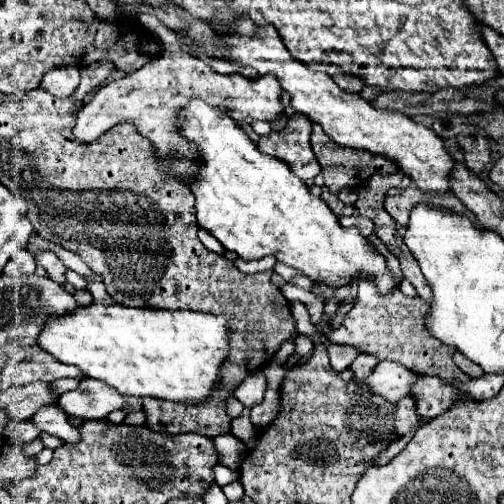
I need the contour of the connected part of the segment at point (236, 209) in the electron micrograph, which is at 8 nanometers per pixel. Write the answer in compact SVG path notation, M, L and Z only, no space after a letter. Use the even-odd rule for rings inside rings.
M193 99L189 107L181 111L179 119L183 135L189 141L195 141L201 151L199 173L189 185L197 201L197 223L215 239L219 239L225 249L237 253L247 261L273 255L277 261L301 271L313 283L325 283L329 287L349 285L361 275L373 277L373 283L381 295L391 293L399 287L393 271L387 269L385 257L365 237L361 237L359 229L341 227L337 215L327 207L327 203L321 197L311 195L311 189L305 187L305 183L289 169L289 165L261 153L257 145L247 137L247 133L229 115L207 105L201 99Z

